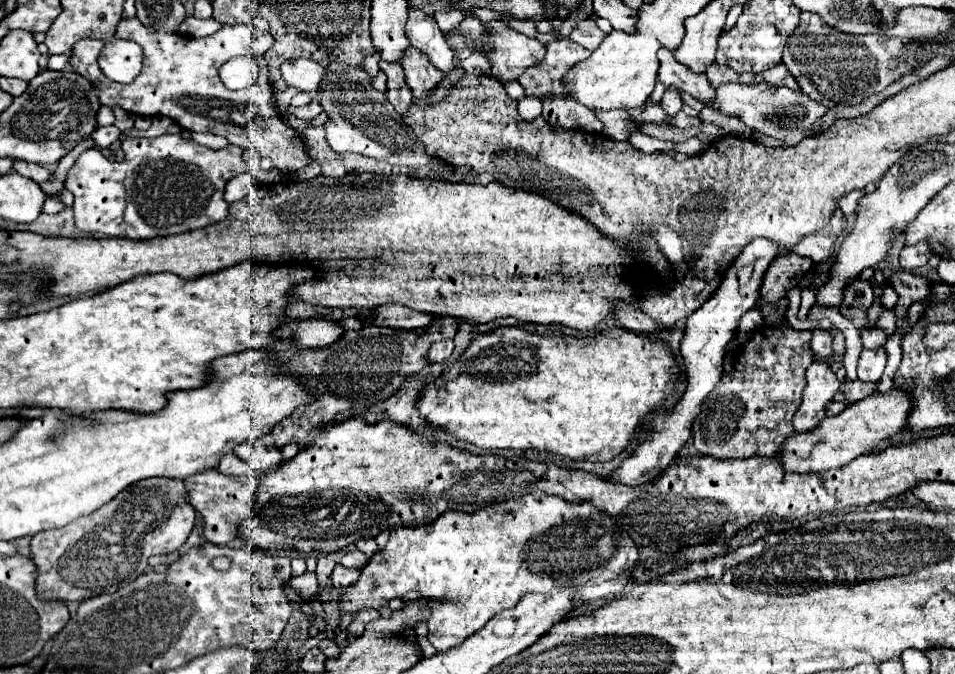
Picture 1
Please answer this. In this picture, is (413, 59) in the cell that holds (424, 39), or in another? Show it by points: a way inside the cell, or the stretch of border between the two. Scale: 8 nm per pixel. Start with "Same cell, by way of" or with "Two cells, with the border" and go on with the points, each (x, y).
Two cells, with the border (411, 47), (427, 54), (430, 62), (440, 68), (441, 73), (445, 74)

